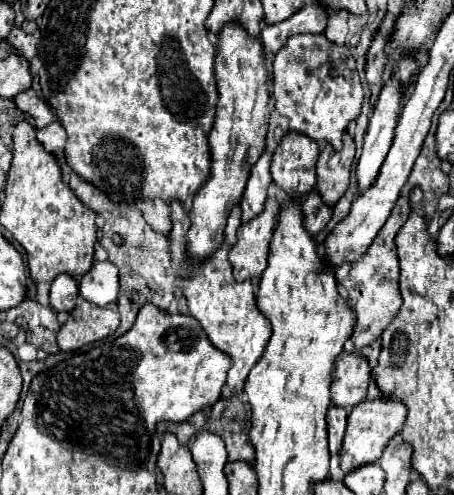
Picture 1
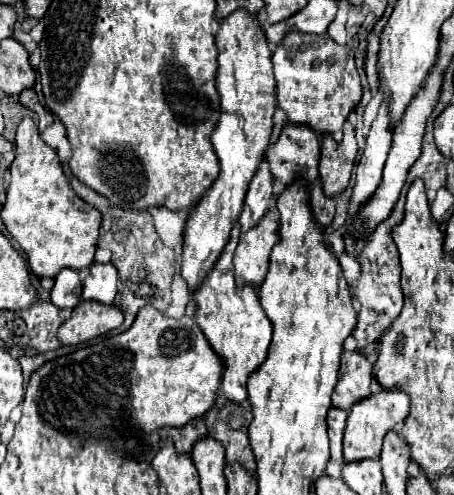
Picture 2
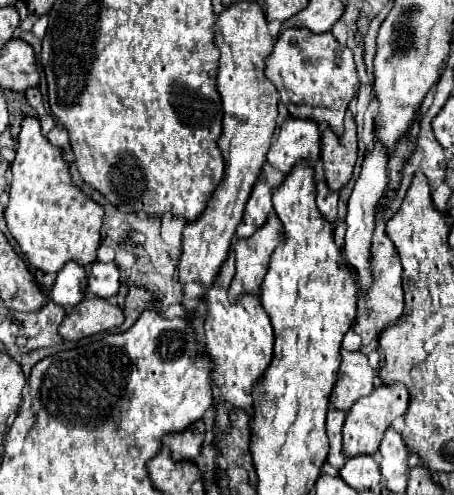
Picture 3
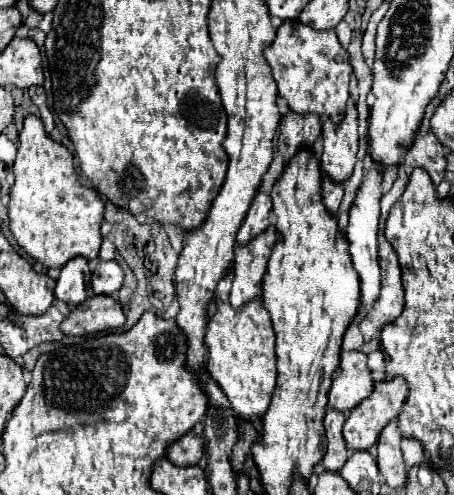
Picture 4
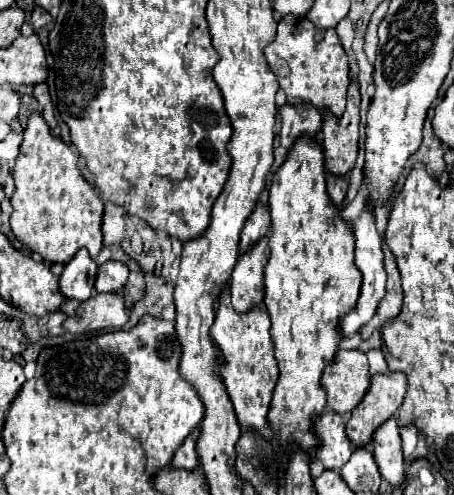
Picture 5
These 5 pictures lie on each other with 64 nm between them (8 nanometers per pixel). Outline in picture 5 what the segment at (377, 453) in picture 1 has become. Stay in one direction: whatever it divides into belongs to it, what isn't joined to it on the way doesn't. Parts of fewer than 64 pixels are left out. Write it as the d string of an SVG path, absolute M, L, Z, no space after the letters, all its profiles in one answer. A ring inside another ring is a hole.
M386 372L372 376L370 390L364 400L352 410L346 424L348 440L360 448L372 442L372 436L380 424L392 418L406 396L406 376L402 372Z

